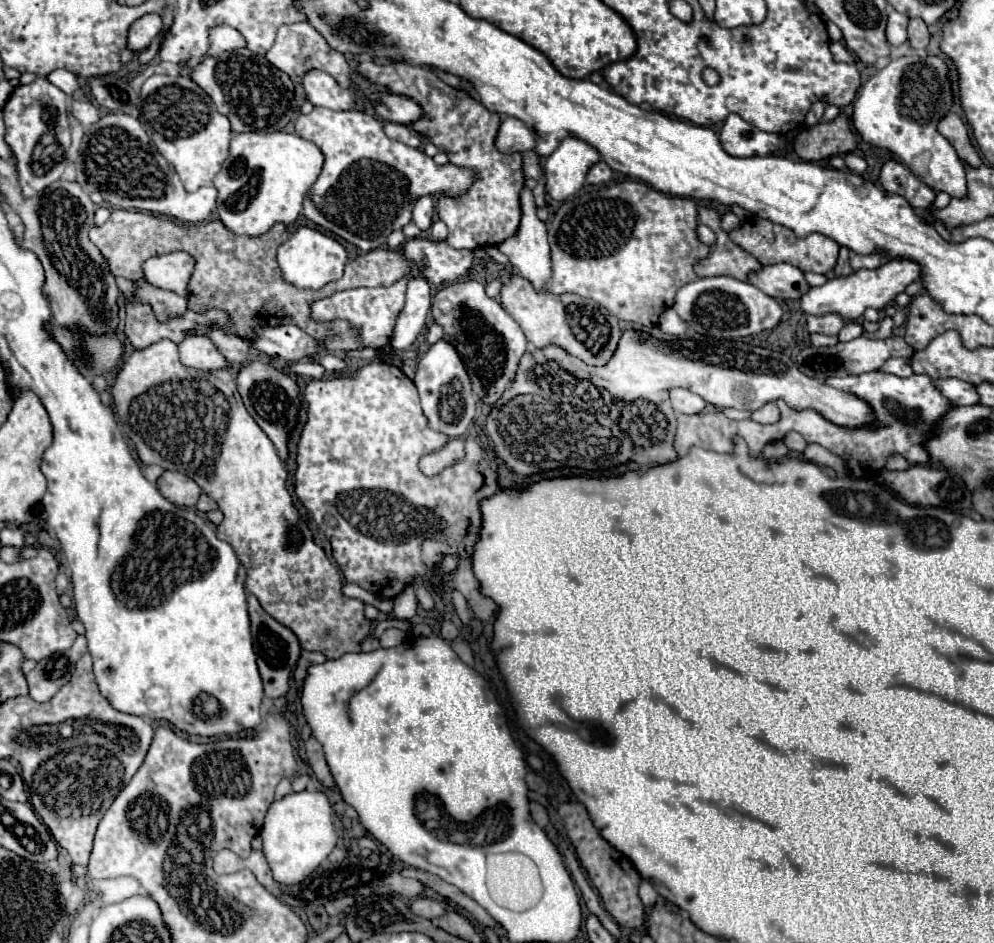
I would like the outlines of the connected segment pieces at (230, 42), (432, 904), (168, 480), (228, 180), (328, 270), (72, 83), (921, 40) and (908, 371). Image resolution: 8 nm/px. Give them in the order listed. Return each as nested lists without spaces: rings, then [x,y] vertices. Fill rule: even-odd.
[[[217,26],[211,30],[211,48],[207,54],[221,54],[225,50],[235,50],[241,46],[245,46],[245,40],[237,30],[229,26]]]
[[[417,898],[413,902],[413,908],[411,910],[413,910],[413,914],[423,916],[423,918],[429,918],[429,920],[441,918],[445,914],[445,908],[439,902],[431,900],[431,898]]]
[[[163,472],[157,480],[157,488],[171,504],[187,508],[193,508],[201,494],[201,488],[181,472]]]
[[[243,132],[235,134],[231,142],[231,152],[227,160],[223,162],[221,172],[215,176],[213,184],[219,192],[217,196],[217,214],[227,230],[233,234],[249,234],[249,236],[261,236],[265,234],[273,224],[293,224],[297,216],[303,210],[303,198],[317,180],[321,168],[323,168],[323,152],[317,144],[289,132]]]
[[[303,226],[293,236],[289,236],[289,240],[285,244],[279,246],[277,260],[283,270],[283,278],[287,282],[301,286],[301,288],[317,290],[317,288],[325,286],[327,282],[339,280],[343,276],[343,268],[347,262],[347,250],[335,238],[327,236],[325,232]]]
[[[53,70],[47,78],[49,78],[51,84],[55,84],[57,88],[61,88],[67,96],[71,96],[71,94],[79,88],[79,84],[77,84],[77,76],[71,74],[69,70]]]
[[[913,18],[909,22],[909,44],[915,48],[915,50],[925,50],[927,44],[929,44],[929,30],[927,30],[927,24],[921,20],[921,18]]]
[[[889,358],[889,362],[885,362],[885,366],[881,370],[895,374],[895,376],[901,376],[901,378],[907,378],[913,374],[909,358]]]

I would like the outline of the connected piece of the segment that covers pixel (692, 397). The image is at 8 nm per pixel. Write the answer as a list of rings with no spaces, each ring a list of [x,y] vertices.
[[[671,388],[669,390],[669,400],[675,412],[683,412],[683,414],[699,414],[705,410],[705,400],[697,394],[693,394],[687,388]]]

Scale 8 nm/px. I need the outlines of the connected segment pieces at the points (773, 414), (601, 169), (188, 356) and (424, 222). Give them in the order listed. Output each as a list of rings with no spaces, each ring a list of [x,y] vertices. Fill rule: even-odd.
[[[769,402],[769,404],[765,404],[763,408],[755,410],[755,412],[751,414],[751,420],[761,422],[761,424],[773,424],[773,422],[779,422],[779,420],[781,420],[781,414],[779,414],[777,404],[775,404],[775,402]]]
[[[597,162],[597,164],[593,164],[593,166],[589,168],[589,172],[587,172],[587,182],[589,182],[589,184],[605,184],[605,182],[611,180],[611,174],[613,174],[613,170],[611,170],[605,162]]]
[[[185,336],[181,342],[181,364],[195,370],[219,370],[227,366],[227,360],[203,336]]]
[[[431,196],[417,198],[417,202],[413,206],[413,222],[421,230],[427,230],[431,226],[431,222],[433,222],[433,210],[435,210],[435,204],[433,204]]]

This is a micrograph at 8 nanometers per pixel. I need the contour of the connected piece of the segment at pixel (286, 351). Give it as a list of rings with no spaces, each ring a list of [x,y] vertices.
[[[273,326],[273,328],[257,328],[257,338],[247,340],[253,348],[281,358],[285,362],[297,362],[305,358],[317,356],[317,342],[299,330],[297,326]]]

